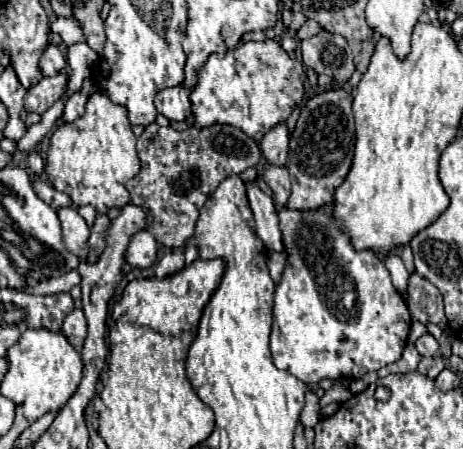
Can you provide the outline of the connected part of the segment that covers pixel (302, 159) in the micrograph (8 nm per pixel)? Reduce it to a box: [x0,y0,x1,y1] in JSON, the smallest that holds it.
[288,89,354,209]

